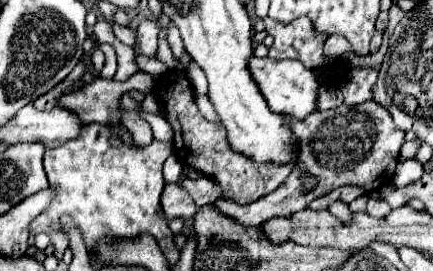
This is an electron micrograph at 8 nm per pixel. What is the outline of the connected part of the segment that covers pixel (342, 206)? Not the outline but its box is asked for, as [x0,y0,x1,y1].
[328,201,352,221]

